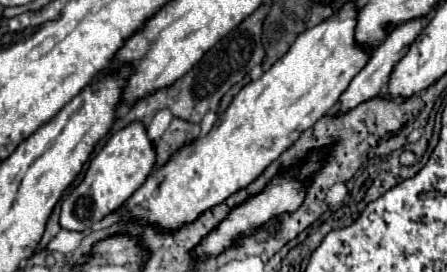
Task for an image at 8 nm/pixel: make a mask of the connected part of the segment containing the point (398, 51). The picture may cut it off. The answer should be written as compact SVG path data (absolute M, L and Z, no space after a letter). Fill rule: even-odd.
M422 16L422 18L418 18L418 20L408 20L406 24L394 28L394 30L390 32L390 36L386 36L386 40L372 52L368 64L356 74L356 78L350 82L348 90L340 96L338 114L340 114L340 112L346 112L346 110L350 110L350 108L354 108L354 106L358 106L360 102L366 102L366 100L374 98L376 94L380 94L380 92L386 88L386 80L390 78L390 72L394 70L394 64L398 64L398 60L402 60L402 56L406 56L410 44L416 40L418 32L422 32L422 28L428 24L428 20L430 20L428 16Z

